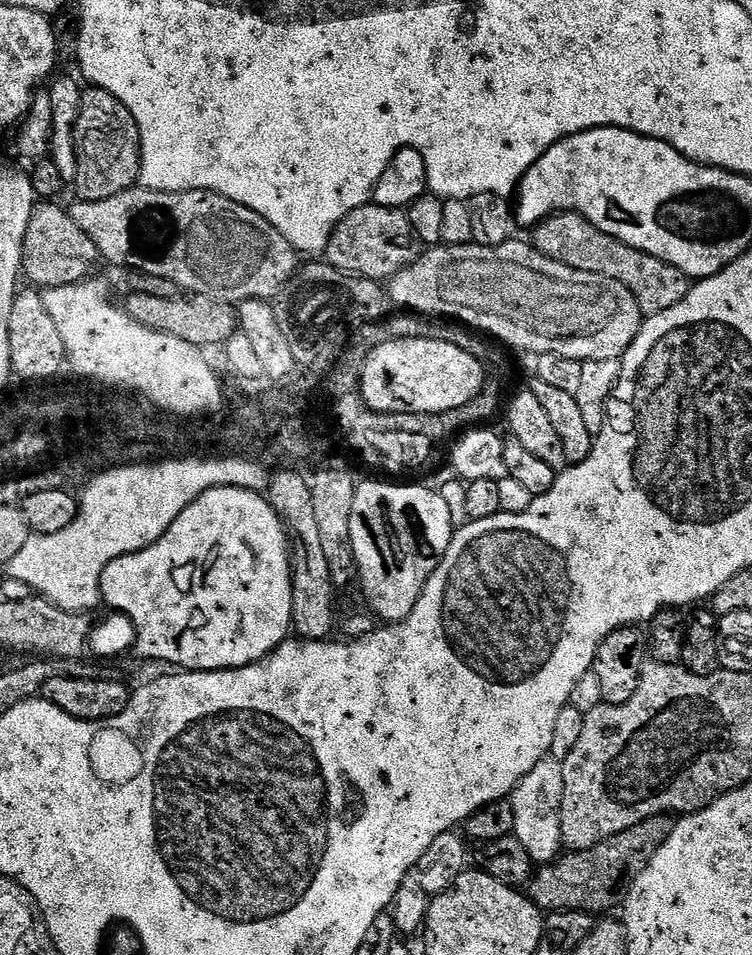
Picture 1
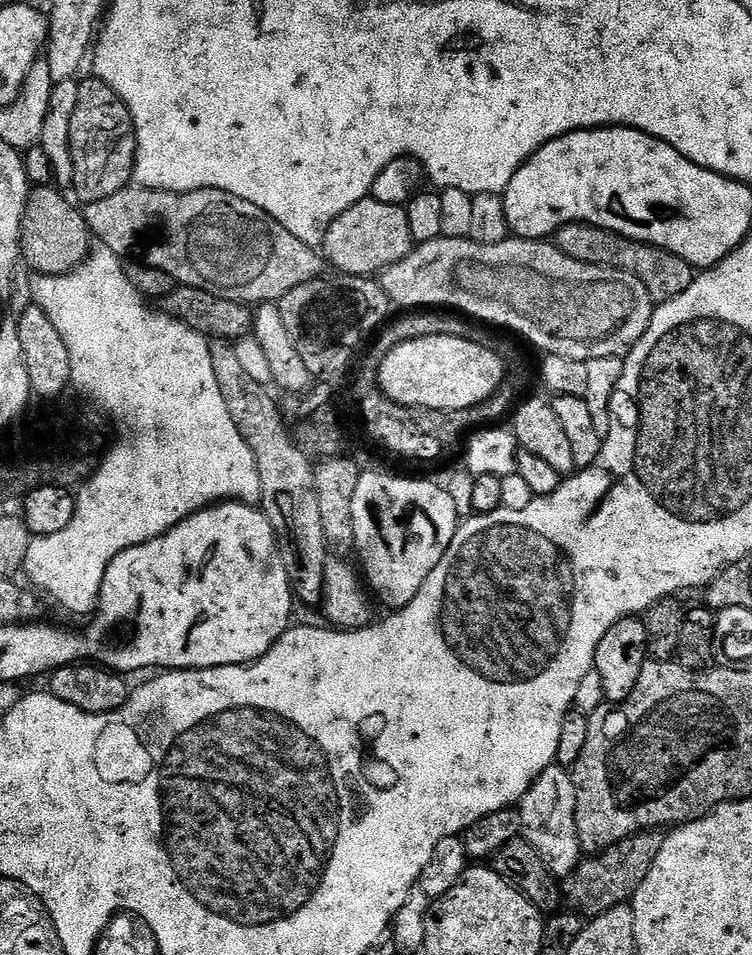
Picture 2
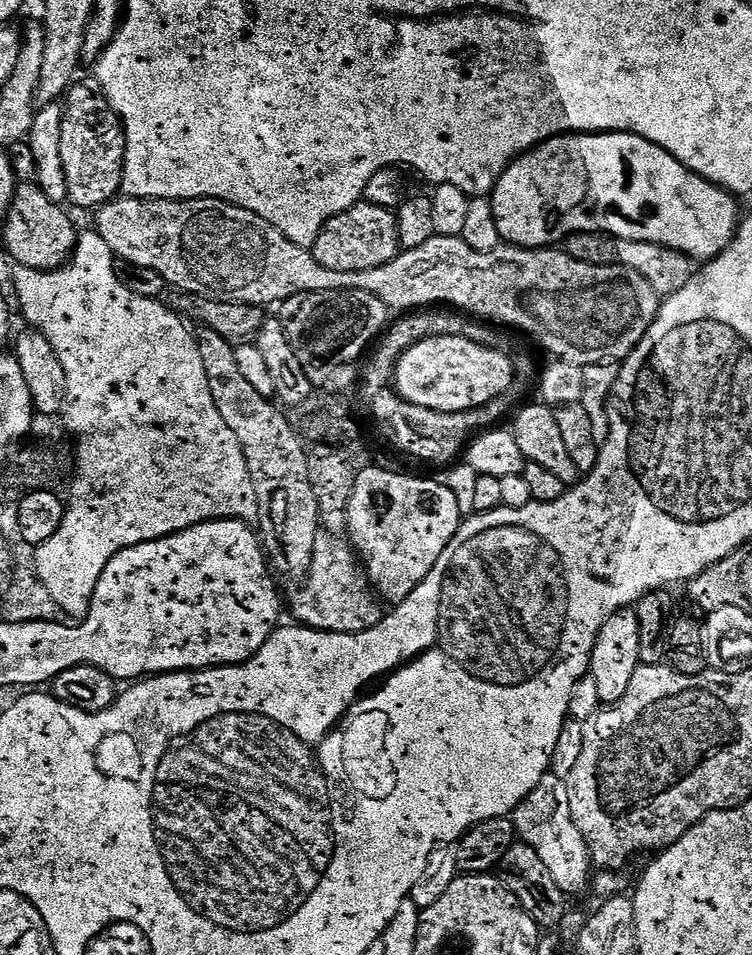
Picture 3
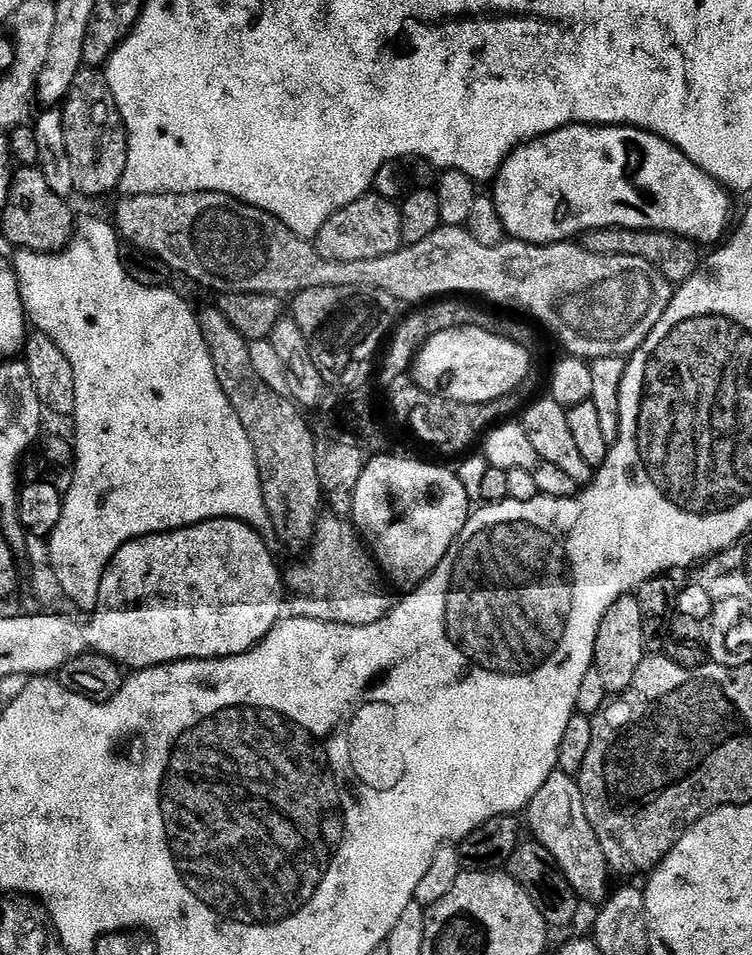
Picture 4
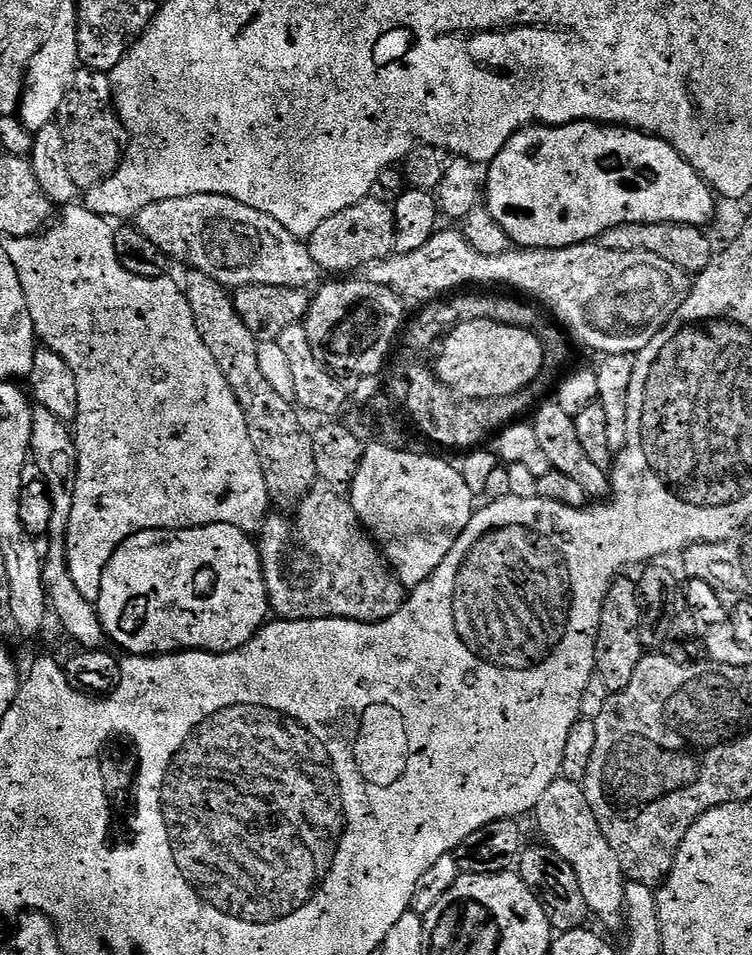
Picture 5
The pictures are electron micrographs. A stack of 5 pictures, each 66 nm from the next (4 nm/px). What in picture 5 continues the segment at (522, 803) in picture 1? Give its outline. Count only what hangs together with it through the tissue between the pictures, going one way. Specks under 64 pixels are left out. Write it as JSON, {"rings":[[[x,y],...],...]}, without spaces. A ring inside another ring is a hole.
{"rings":[[[557,778],[548,787],[546,794],[542,794],[542,798],[538,798],[534,809],[535,816],[536,824],[540,827],[541,834],[544,835],[543,843],[559,854],[568,863],[570,870],[574,870],[576,881],[578,882],[578,890],[582,890],[582,898],[586,898],[586,906],[589,913],[593,917],[597,916],[606,927],[619,929],[624,915],[624,885],[626,877],[618,858],[614,854],[614,850],[610,850],[610,842],[606,842],[606,838],[602,834],[594,814],[586,802],[586,794],[583,787],[569,780]]]}

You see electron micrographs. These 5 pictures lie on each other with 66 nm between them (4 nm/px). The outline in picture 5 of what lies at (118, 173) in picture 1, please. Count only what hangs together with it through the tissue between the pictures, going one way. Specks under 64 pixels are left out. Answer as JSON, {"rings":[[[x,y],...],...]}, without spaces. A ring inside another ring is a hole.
{"rings":[[[77,71],[76,79],[60,107],[58,123],[64,139],[66,166],[76,189],[90,189],[113,176],[122,159],[122,125],[109,73]]]}

